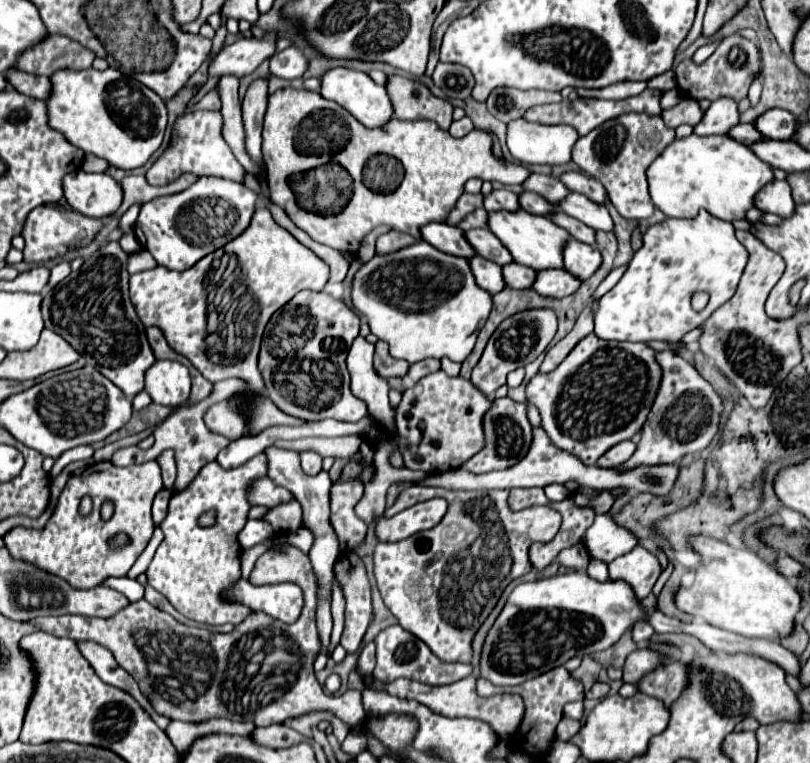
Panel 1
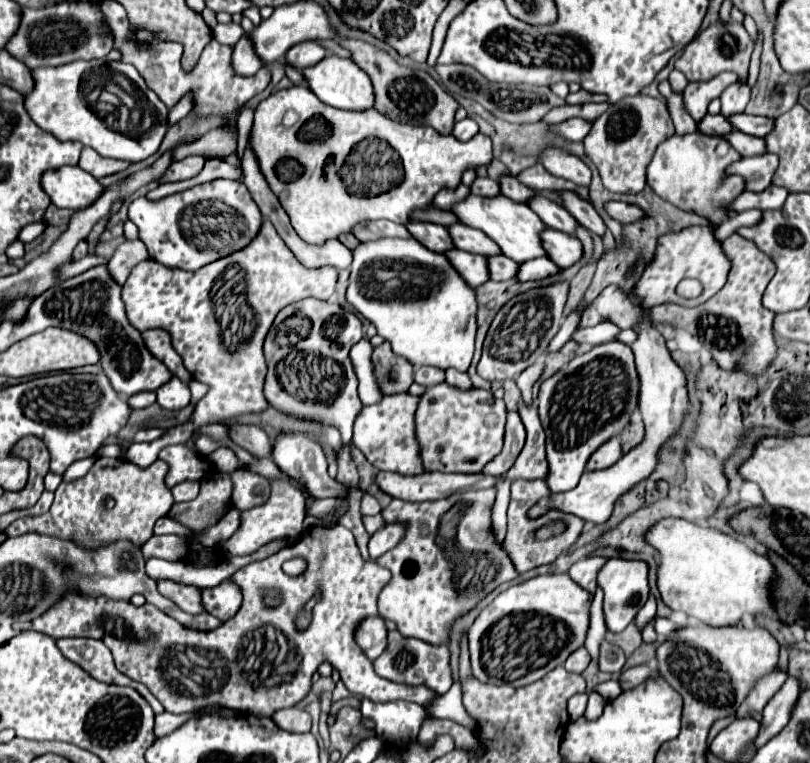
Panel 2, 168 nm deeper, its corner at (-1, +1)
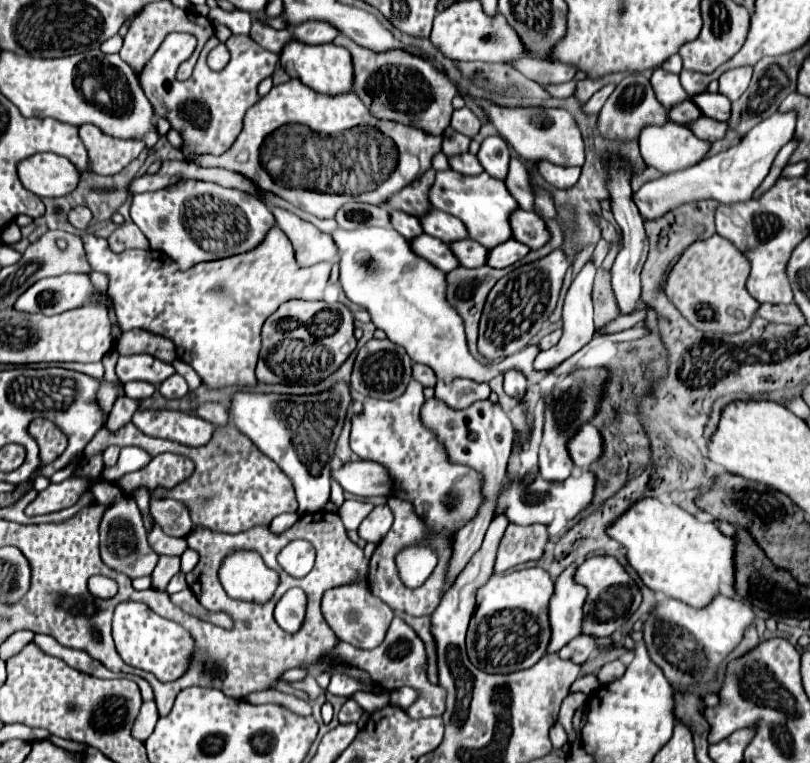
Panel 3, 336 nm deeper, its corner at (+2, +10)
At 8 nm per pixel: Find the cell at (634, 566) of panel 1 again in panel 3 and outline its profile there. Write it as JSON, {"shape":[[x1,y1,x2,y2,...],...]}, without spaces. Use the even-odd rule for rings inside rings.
{"shape":[[594,555,586,559,574,577,578,583,588,587,588,597,584,605,584,633,596,635,596,637,610,637,616,629,620,629,632,613,640,607,642,593,636,585,636,581,628,575,628,571,618,563,616,557,608,555]]}

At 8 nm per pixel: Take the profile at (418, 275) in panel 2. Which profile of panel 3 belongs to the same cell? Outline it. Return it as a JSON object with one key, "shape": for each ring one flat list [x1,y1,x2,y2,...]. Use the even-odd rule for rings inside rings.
{"shape":[[366,227,356,231,336,229,332,233,340,249,340,285,346,297,366,309,372,315,372,323,386,333,386,337,404,347,414,363,424,363,434,369,438,379,450,381,454,377,466,377,474,381,490,381,498,373,518,369,530,375,530,383,540,383,550,371,536,371,534,359,540,353,538,345,528,345,514,357,506,357,496,363,476,361,466,345,464,321,460,313,446,299,446,273,430,265,424,257,412,251,406,237,396,229]]}

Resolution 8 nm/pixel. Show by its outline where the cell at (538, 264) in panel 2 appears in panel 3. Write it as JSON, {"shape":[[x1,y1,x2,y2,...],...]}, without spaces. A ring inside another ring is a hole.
{"shape":[[512,239,512,241,506,241,506,243,490,249,490,261,488,261,488,265,490,267,496,267,496,269,510,267,516,261,524,259,528,253,530,253,530,247,528,245,522,245,520,241]]}

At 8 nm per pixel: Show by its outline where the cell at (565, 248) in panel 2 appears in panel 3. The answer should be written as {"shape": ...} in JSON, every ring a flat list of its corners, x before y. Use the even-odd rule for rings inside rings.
{"shape":[[518,209,512,213,510,221,514,229,514,239,522,241,530,249,540,249,550,241,550,231,544,225,544,219,538,217,536,213,526,213]]}

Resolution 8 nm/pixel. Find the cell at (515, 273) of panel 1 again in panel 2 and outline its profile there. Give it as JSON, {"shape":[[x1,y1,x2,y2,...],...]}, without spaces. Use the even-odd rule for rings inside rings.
{"shape":[[497,254,497,256,487,256,487,260,489,260,489,276,493,280,511,280,511,278,515,278,519,264,513,262,511,258]]}

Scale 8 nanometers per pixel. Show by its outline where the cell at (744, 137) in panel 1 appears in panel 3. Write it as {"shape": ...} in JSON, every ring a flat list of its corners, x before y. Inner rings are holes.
{"shape":[[686,99,682,101,682,105,676,105,674,109,670,109,670,121,680,123,680,125,688,125,700,117,702,117,702,111,692,99]]}

